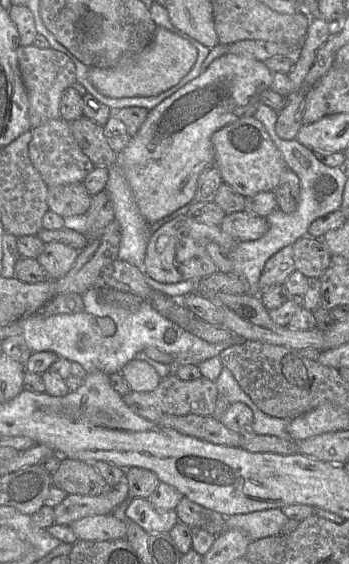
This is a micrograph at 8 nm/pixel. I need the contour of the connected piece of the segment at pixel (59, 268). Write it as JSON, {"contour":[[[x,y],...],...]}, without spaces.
{"contour":[[[58,241],[45,244],[44,250],[36,259],[49,279],[56,280],[72,268],[78,254],[79,251],[75,248]]]}

